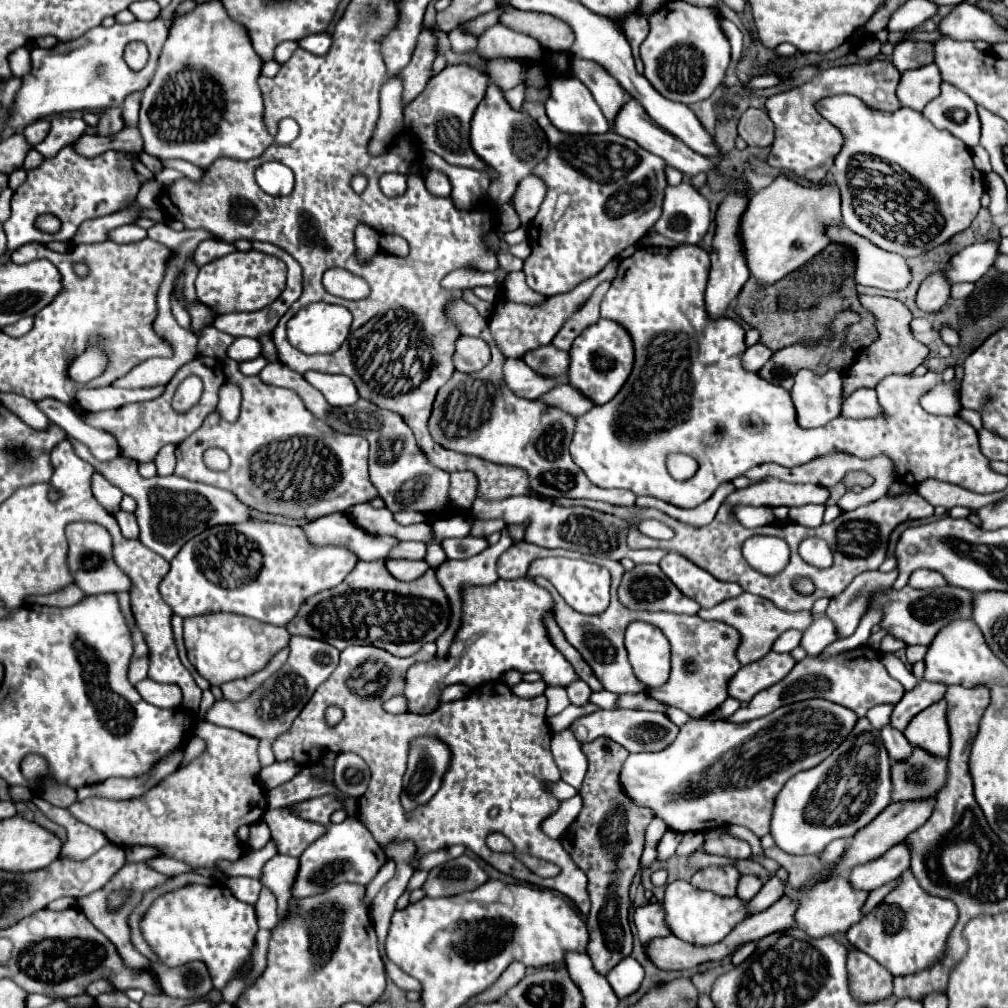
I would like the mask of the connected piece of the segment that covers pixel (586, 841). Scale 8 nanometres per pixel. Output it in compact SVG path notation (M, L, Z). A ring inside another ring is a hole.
M597 740L583 744L583 752L589 760L589 770L579 788L583 798L583 810L575 820L569 834L565 834L563 846L575 860L575 864L585 872L589 880L591 912L587 916L589 944L587 954L593 962L595 972L607 976L607 972L617 966L623 958L631 954L631 928L629 928L629 886L639 870L639 860L643 852L643 836L653 820L647 808L637 808L631 800L625 800L617 784L621 764L627 760L629 752L611 740Z

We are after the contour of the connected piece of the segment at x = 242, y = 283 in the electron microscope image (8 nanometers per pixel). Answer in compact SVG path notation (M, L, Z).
M257 250L249 252L233 252L225 258L209 262L201 266L199 276L195 280L197 298L201 304L213 308L217 314L231 314L231 312L255 312L273 304L281 292L285 290L287 268L275 256L261 254Z

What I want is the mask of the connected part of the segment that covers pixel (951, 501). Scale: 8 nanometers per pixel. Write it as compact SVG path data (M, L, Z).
M925 480L923 484L917 486L917 492L931 504L931 506L943 506L945 510L951 510L955 506L965 506L973 512L977 512L979 508L997 502L1002 499L1003 492L995 492L991 494L975 494L969 492L961 486L953 486L947 482L939 482L939 480Z

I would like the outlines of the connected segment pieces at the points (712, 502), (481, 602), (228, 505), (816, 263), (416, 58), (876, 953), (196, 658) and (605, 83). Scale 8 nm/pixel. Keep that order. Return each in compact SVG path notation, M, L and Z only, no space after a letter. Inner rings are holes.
M723 482L709 500L705 500L703 504L699 504L699 506L695 506L695 508L689 508L689 510L687 510L687 508L679 508L679 506L674 506L651 496L637 497L636 505L641 508L654 507L660 509L672 518L683 520L683 522L693 524L693 526L705 526L705 524L709 524L709 522L715 518L717 508L721 506L721 502L723 502L723 500L729 496L729 492L733 492L733 490L735 490L735 486L733 486L731 482Z
M529 574L519 580L497 580L491 586L461 586L461 626L447 656L413 664L405 674L407 712L431 714L441 704L443 688L451 684L477 688L499 680L507 670L541 672L547 686L567 686L577 680L573 666L549 640L545 626L549 612L553 612L553 596L537 586Z
M65 436L79 458L89 462L97 472L101 472L111 484L121 486L123 492L135 498L137 502L137 524L141 528L139 540L165 560L173 560L175 554L183 548L185 542L189 542L193 536L197 536L201 530L215 526L215 524L235 524L235 522L247 522L249 520L249 508L237 500L229 490L221 490L215 486L207 486L201 482L191 482L177 476L153 476L153 478L141 478L137 472L135 460L129 460L125 456L119 456L111 462L97 462L89 448L85 444L73 440L71 436Z
M829 244L813 260L785 276L783 280L761 286L751 276L737 296L735 312L743 322L751 324L761 332L761 342L769 348L781 350L795 342L815 342L825 336L833 316L845 308L853 308L861 316L861 324L855 324L847 332L847 342L851 348L861 350L877 340L875 316L861 306L857 286L855 286L855 252L843 244Z
M423 28L417 38L417 46L415 46L409 66L405 66L401 72L395 74L403 82L401 98L403 98L405 106L409 104L409 100L413 100L415 96L419 96L423 92L425 84L431 78L431 66L433 66L435 58L437 58L435 28Z
M905 870L901 880L903 882L875 910L871 910L845 934L851 946L875 958L893 976L913 974L937 962L937 958L941 958L945 940L957 922L957 908L953 908L951 900L929 896L917 884L911 870Z
M219 612L209 616L185 618L187 656L211 686L219 686L261 670L261 666L265 666L283 646L289 644L289 638L289 632L285 632L285 628L281 626L265 624L261 620L237 614Z
M571 60L571 68L569 72L579 78L593 94L595 102L599 104L603 116L609 120L609 124L613 122L615 112L621 108L621 104L625 102L625 90L619 86L619 82L597 62L593 60Z

